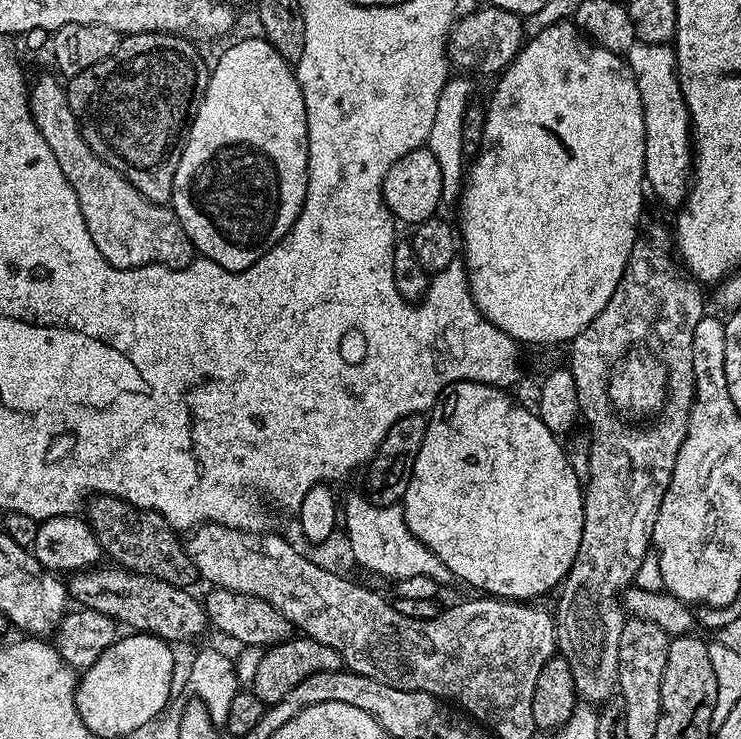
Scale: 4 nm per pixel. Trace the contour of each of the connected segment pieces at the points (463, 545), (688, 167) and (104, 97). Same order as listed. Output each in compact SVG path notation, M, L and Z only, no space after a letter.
M459 380L450 385L436 399L436 404L427 417L428 429L426 438L422 438L422 450L418 450L418 458L414 458L414 470L410 474L410 486L406 486L406 494L402 501L404 517L410 530L427 546L434 555L452 571L457 581L477 588L477 593L487 594L492 598L511 600L513 602L532 602L535 596L544 596L548 591L559 589L564 578L572 568L574 558L578 554L578 546L582 542L582 526L584 525L584 489L582 480L576 477L564 448L559 444L557 433L552 432L542 422L542 418L531 407L523 408L514 397L503 388L492 384L479 384L473 380Z
M643 44L630 46L626 59L634 78L638 82L638 94L642 98L644 111L644 178L647 187L664 204L679 206L684 203L690 187L694 145L692 143L692 121L688 118L688 107L676 77L676 49L672 44Z
M170 32L124 36L110 58L102 58L102 62L82 70L66 84L68 101L90 150L114 166L118 174L125 176L144 197L155 204L167 205L172 199L174 174L178 174L182 150L198 114L198 106L206 94L210 64L200 57L195 46L189 37L174 36Z

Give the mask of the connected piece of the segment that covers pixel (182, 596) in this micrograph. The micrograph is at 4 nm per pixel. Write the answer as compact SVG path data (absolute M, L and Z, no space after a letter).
M102 567L85 568L67 577L69 597L79 607L98 610L98 614L106 614L121 625L129 624L129 629L146 632L149 636L157 636L169 642L196 640L204 631L209 631L208 615L204 613L203 603L199 599L195 600L189 589L170 586L170 582L130 572L127 568Z

